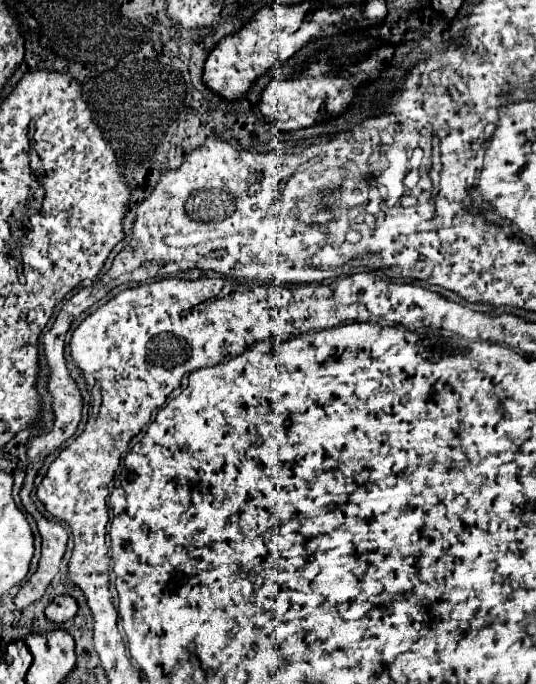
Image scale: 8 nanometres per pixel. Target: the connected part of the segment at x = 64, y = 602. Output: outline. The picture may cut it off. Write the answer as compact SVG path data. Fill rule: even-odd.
M60 595L46 607L46 617L54 623L64 623L70 621L76 615L76 611L76 599L70 595Z

